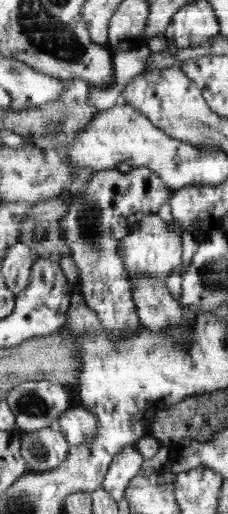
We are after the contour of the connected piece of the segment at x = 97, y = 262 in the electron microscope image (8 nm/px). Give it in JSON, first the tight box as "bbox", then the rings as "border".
{"bbox":[63,167,174,338],"border":[[[134,167],[126,173],[118,170],[93,173],[89,186],[68,201],[69,213],[63,218],[64,240],[71,248],[80,273],[79,280],[87,304],[99,313],[111,338],[128,338],[141,325],[128,266],[124,257],[119,255],[119,244],[134,231],[136,224],[148,215],[156,215],[164,202],[170,203],[174,192],[150,168]]]}

